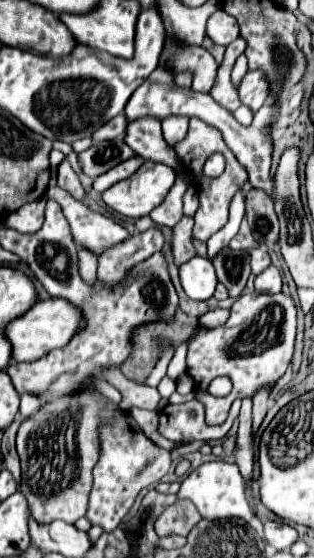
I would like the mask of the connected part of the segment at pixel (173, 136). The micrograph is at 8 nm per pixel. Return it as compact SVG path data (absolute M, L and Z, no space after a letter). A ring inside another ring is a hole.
M166 117L162 121L162 131L166 131L164 139L168 147L174 147L188 133L188 117Z

